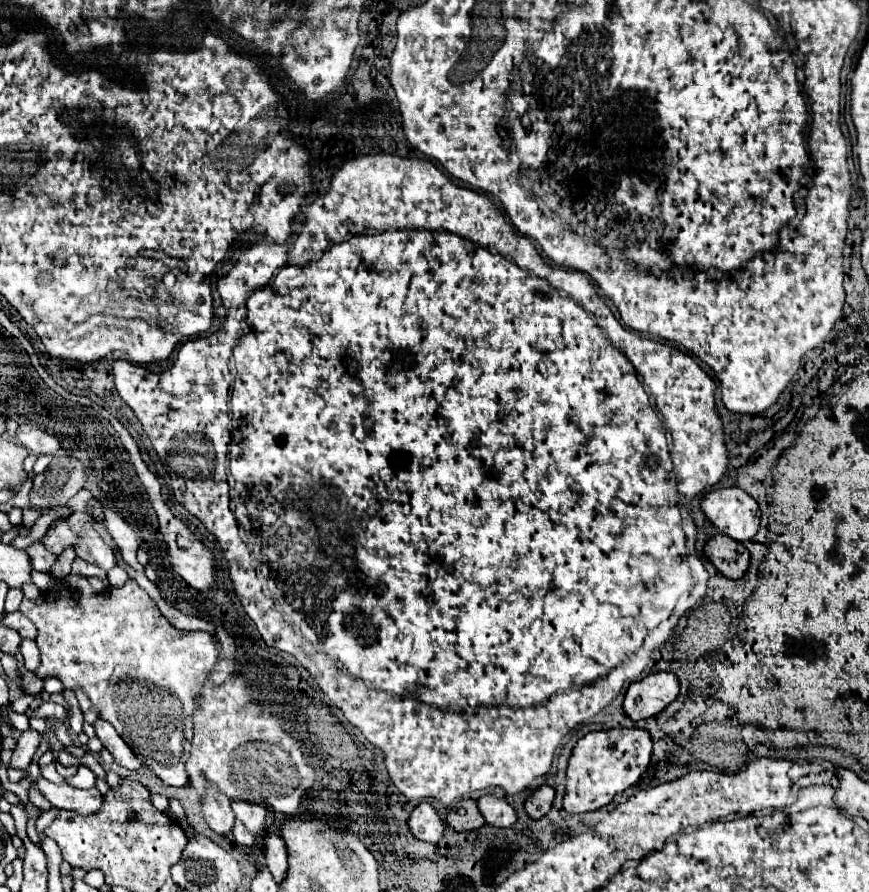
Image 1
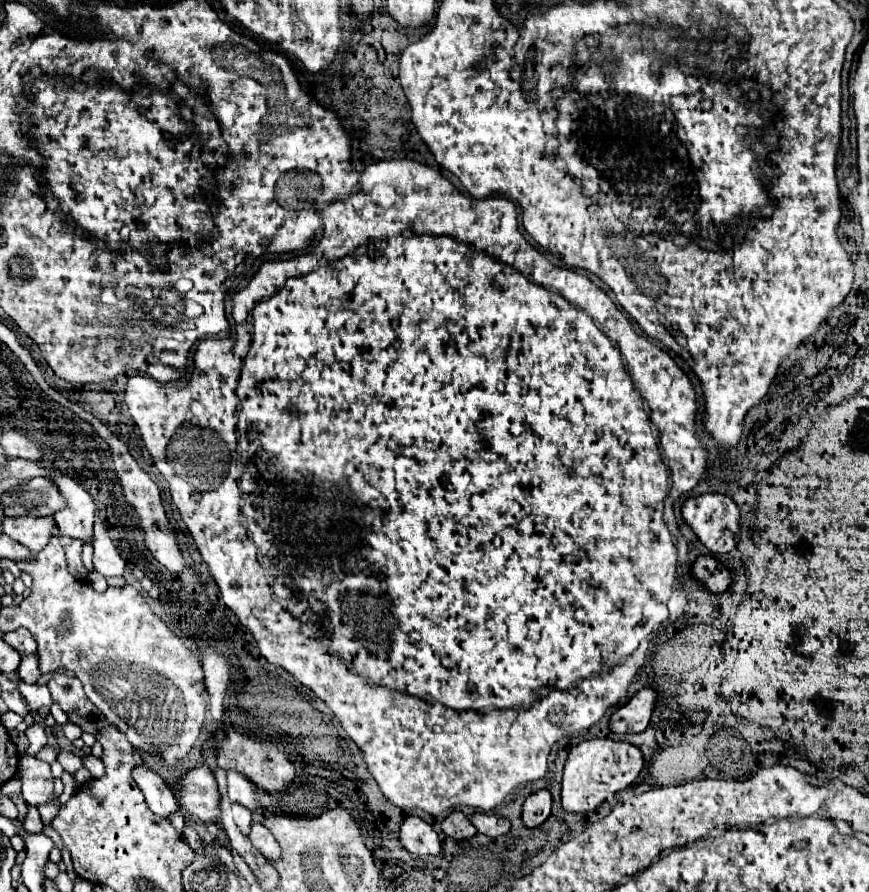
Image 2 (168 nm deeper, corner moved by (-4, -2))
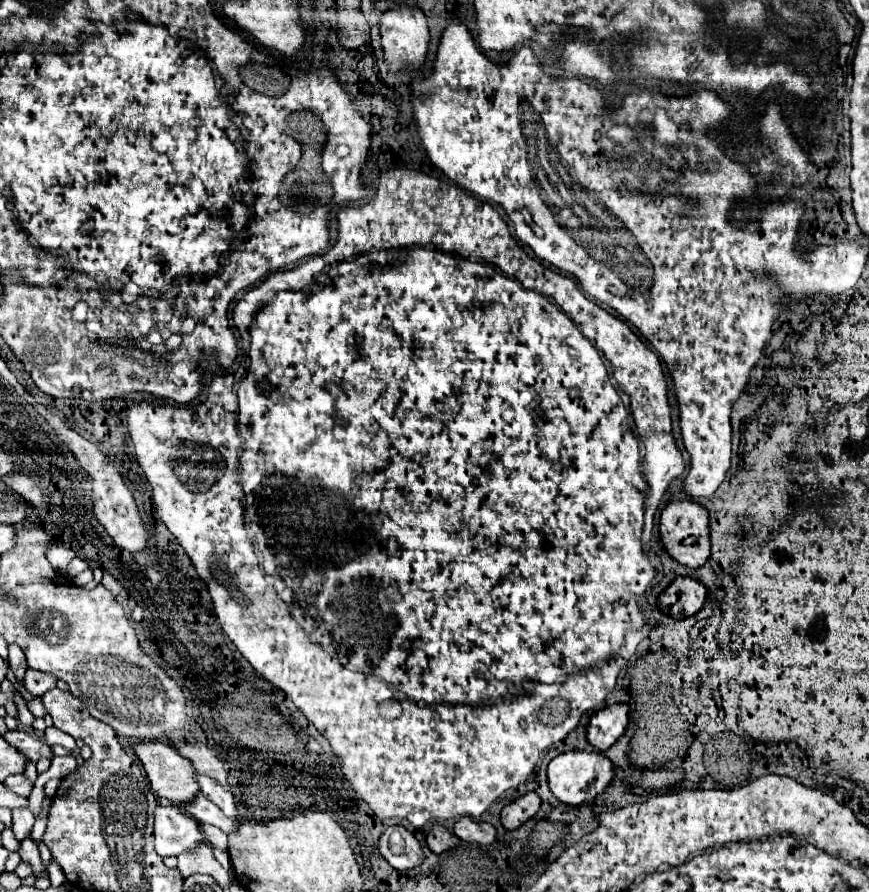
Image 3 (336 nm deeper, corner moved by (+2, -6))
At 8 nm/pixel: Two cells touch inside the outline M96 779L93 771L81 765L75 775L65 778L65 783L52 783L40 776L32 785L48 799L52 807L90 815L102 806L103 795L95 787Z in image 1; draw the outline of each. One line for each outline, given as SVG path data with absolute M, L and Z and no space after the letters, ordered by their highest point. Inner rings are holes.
M81 765L75 775L65 778L65 783L78 789L90 789L95 786L97 776L88 767Z
M44 776L38 777L33 782L34 788L38 789L56 809L90 815L99 811L99 807L102 806L103 795L95 786L90 789L78 789L66 783L52 783Z

